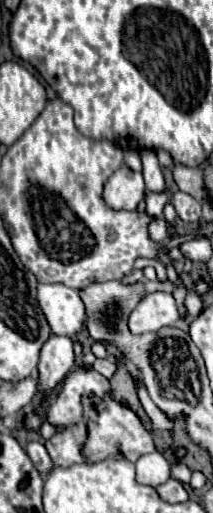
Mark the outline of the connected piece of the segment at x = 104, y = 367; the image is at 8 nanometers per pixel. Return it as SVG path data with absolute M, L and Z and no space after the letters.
M97 359L92 367L107 379L116 371L116 365L111 359Z

